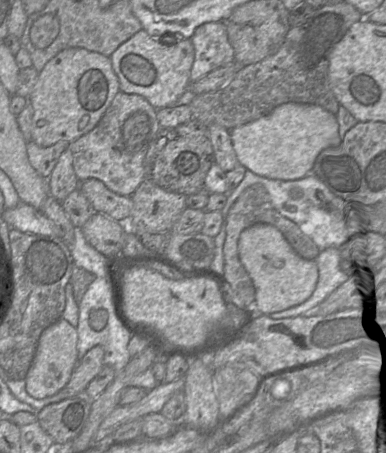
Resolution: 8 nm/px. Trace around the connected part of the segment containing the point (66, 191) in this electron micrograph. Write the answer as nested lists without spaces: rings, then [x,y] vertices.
[[[67,148],[47,179],[49,195],[62,202],[71,192],[78,189],[79,183],[73,169],[71,152]]]

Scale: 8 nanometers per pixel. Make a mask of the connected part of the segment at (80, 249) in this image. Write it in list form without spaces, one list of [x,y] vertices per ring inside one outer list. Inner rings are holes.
[[[76,227],[71,254],[74,264],[92,275],[92,281],[78,304],[78,325],[76,327],[78,361],[94,346],[101,346],[104,349],[104,365],[111,366],[116,372],[121,372],[131,360],[128,351],[131,335],[117,316],[114,282],[116,263],[108,260],[91,246],[86,241],[81,228]]]

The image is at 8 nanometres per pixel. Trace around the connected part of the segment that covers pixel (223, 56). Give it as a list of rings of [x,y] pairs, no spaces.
[[[223,21],[200,25],[190,40],[194,48],[190,82],[234,62],[234,50],[229,43],[226,24]]]

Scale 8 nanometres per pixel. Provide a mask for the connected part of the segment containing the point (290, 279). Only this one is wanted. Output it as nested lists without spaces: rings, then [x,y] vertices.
[[[254,224],[240,234],[239,259],[255,288],[257,309],[265,315],[297,306],[307,300],[318,280],[318,268],[314,260],[300,257],[283,234],[273,225]]]

